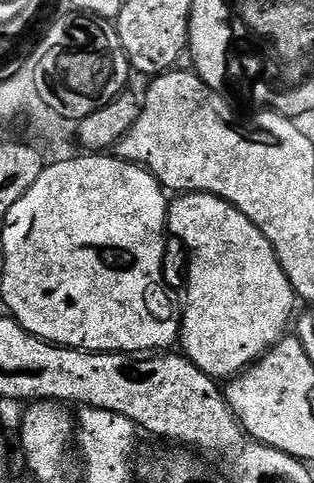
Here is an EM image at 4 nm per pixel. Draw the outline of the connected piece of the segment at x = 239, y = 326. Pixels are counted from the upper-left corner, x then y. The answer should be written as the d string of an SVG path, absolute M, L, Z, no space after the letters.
M180 193L178 196L172 197L167 207L167 229L174 237L176 234L183 241L184 248L191 253L191 263L187 266L187 299L181 302L182 353L193 365L201 368L201 372L205 372L211 378L216 380L230 380L236 374L242 374L247 367L255 365L268 350L272 350L288 333L287 325L289 327L292 325L293 316L291 318L291 313L295 310L295 302L297 303L296 292L289 284L289 280L279 263L279 258L269 244L267 237L240 210L233 208L225 200L221 200L217 196L213 196L212 194Z

